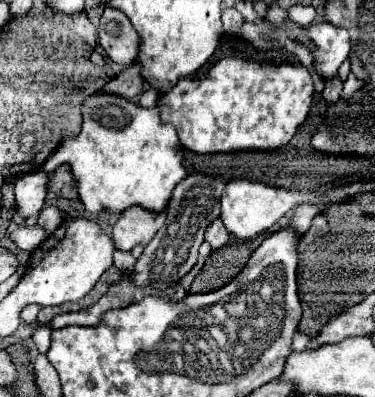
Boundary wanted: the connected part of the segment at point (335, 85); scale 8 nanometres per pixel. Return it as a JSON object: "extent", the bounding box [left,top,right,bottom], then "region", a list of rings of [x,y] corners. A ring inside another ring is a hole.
{"extent":[322,76,342,104],"region":[[[336,76],[336,78],[332,78],[330,84],[324,84],[322,96],[324,96],[326,104],[336,104],[338,98],[340,98],[340,92],[342,92],[342,82],[340,82],[340,78]]]}

